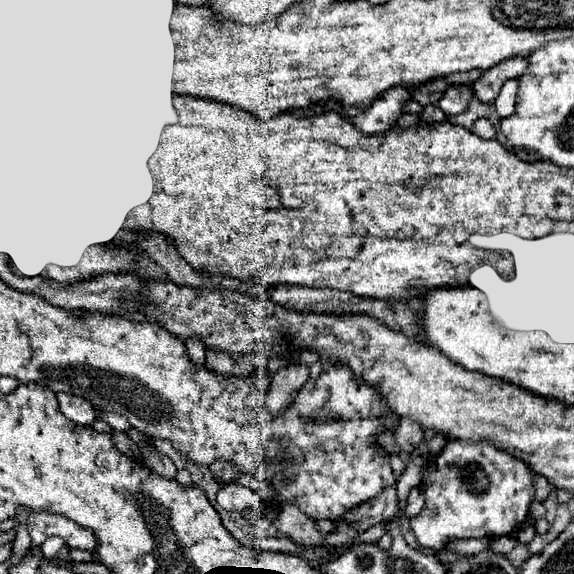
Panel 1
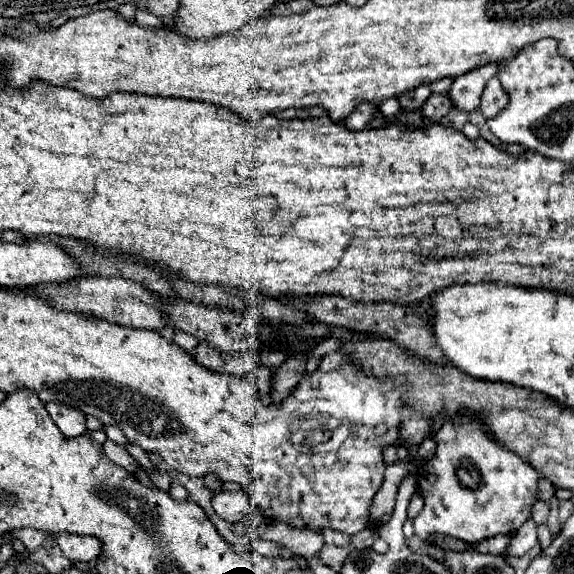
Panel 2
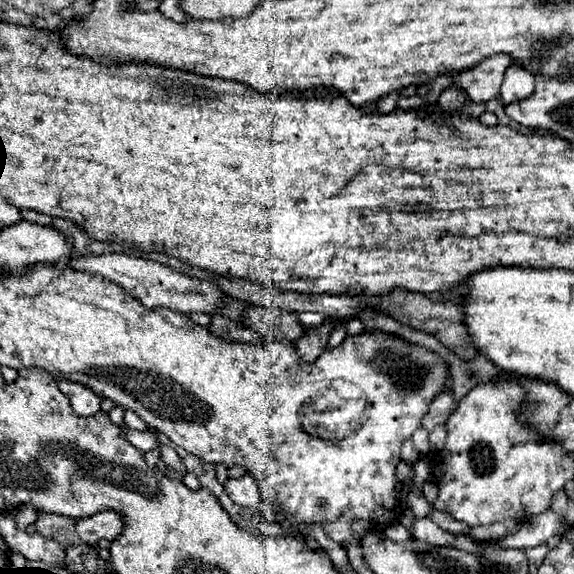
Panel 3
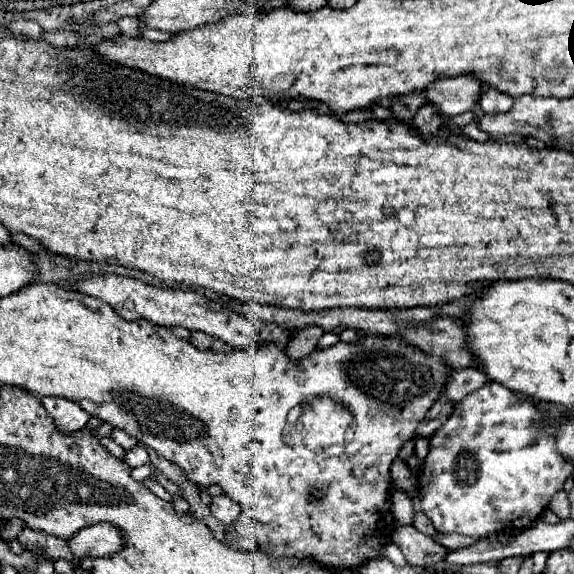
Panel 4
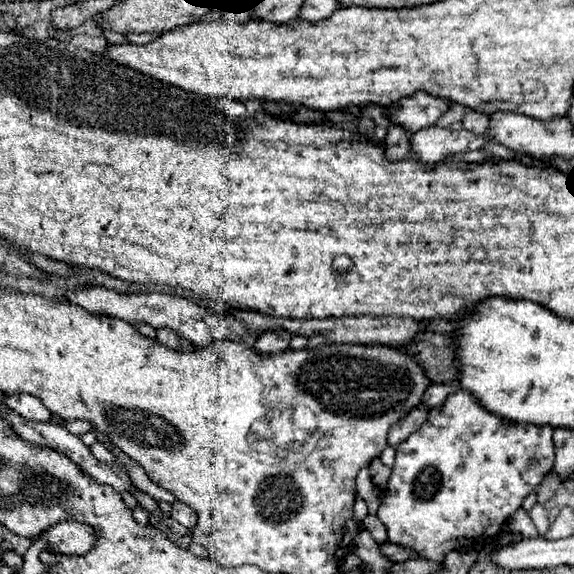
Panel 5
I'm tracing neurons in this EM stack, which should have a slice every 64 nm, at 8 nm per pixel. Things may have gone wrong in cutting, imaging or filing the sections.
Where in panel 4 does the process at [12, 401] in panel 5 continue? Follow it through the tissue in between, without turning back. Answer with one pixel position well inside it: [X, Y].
[70, 418]

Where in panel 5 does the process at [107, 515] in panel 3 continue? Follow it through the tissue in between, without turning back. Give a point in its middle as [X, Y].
[68, 538]

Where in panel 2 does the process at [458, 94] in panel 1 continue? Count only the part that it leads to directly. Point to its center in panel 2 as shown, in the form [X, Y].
[438, 106]

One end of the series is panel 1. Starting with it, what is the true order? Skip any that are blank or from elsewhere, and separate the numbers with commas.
1, 2, 3, 4, 5

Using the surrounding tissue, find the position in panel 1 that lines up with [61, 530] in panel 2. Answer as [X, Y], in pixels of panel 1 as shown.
[65, 519]

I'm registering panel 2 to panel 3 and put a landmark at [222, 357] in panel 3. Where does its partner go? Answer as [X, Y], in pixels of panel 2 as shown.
[206, 374]

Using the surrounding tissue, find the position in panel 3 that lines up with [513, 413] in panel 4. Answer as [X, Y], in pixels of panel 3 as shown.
[528, 401]

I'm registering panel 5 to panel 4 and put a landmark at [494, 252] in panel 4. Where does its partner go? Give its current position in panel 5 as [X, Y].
[464, 269]

